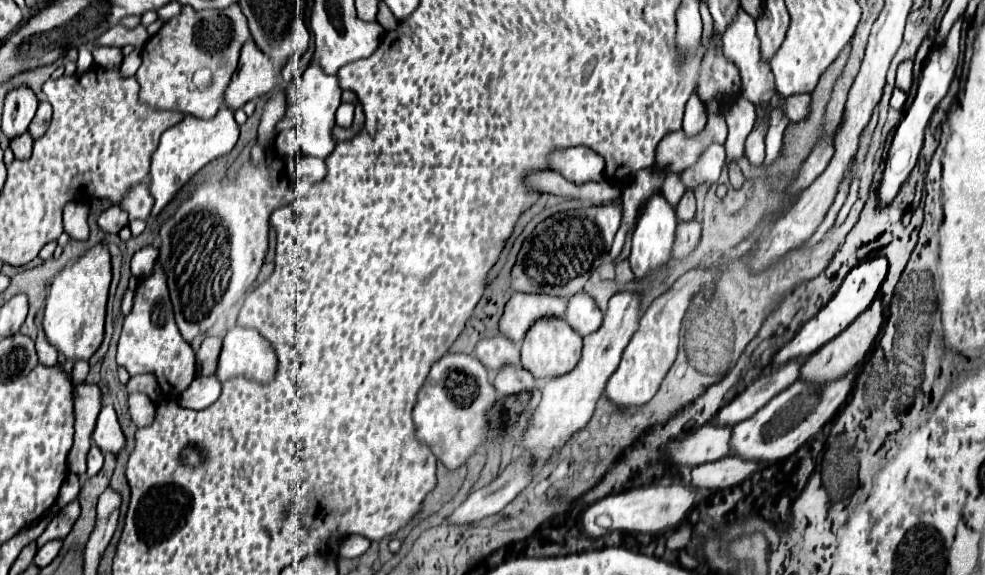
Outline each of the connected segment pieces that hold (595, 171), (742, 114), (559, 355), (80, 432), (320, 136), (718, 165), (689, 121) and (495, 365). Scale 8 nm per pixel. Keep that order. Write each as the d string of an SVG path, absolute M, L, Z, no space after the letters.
M587 146L555 148L551 150L547 160L549 160L549 166L559 170L573 184L599 182L605 170L603 158Z
M739 96L727 106L724 116L728 126L725 148L727 148L727 162L729 162L729 160L741 158L745 152L745 140L755 122L755 106L749 100Z
M539 318L535 324L527 330L523 344L521 344L521 364L535 376L535 378L553 378L559 374L565 374L567 370L573 370L573 366L579 362L581 354L581 334L575 332L563 318Z
M79 384L75 386L75 442L69 452L69 470L85 478L85 458L91 446L91 436L95 430L97 416L101 412L101 398L99 386Z
M311 60L305 74L301 76L299 86L295 90L287 90L287 96L289 96L289 102L299 108L299 114L303 119L301 126L297 128L297 142L301 146L302 154L325 158L335 148L332 128L335 126L335 112L341 104L341 86L339 86L337 76L325 74L321 66Z
M711 144L703 152L703 156L699 158L697 164L685 170L685 188L693 190L701 182L715 184L719 174L721 174L723 164L725 164L725 148L723 148L723 144Z
M691 94L689 102L687 102L687 108L685 108L685 120L683 120L685 136L687 138L697 136L705 128L705 122L707 122L705 106L703 106L703 102L697 94Z
M503 334L481 338L473 352L489 370L499 370L505 364L519 364L519 346Z

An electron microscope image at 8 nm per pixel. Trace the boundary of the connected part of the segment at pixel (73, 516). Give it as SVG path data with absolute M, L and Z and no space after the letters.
M77 500L71 502L71 504L67 504L65 508L61 508L61 512L49 522L49 526L45 528L45 532L37 538L37 546L43 546L45 542L55 540L55 538L63 540L71 532L71 528L73 528L75 520L79 518L79 514L81 514L81 506L79 506Z

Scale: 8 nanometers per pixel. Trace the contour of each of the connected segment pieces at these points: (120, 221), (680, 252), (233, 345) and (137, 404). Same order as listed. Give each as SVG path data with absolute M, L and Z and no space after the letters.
M111 206L107 210L103 210L97 218L97 224L103 232L107 234L117 234L123 226L127 226L127 212L121 210L119 206Z
M693 218L689 222L677 222L677 232L675 232L675 242L673 242L673 256L675 258L685 258L699 242L701 234L701 224Z
M233 326L227 332L227 336L223 338L223 350L221 350L221 356L217 362L217 370L215 370L215 378L219 382L225 382L225 380L235 378L235 376L245 376L249 380L263 384L263 382L271 382L275 378L275 372L277 372L275 350L273 350L271 342L261 336L259 330Z
M141 392L129 394L129 414L139 428L149 426L155 420L157 404L147 394L141 394Z

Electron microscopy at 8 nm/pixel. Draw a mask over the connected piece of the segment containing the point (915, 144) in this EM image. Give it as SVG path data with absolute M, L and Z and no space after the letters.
M961 20L951 28L951 34L943 42L943 46L929 56L929 60L925 64L925 70L923 70L923 78L919 82L917 96L915 96L911 108L907 110L905 118L901 120L901 124L895 130L895 136L893 136L893 142L891 142L891 148L889 148L889 154L887 154L887 160L885 160L883 178L881 178L879 188L877 188L877 206L881 206L881 208L895 200L901 184L907 180L909 172L913 170L913 166L917 162L917 156L921 152L921 146L923 146L923 134L925 134L925 128L931 120L931 114L935 112L937 104L943 100L943 96L949 90L949 84L951 84L955 68L957 68L957 60L959 60L959 30L961 30Z

